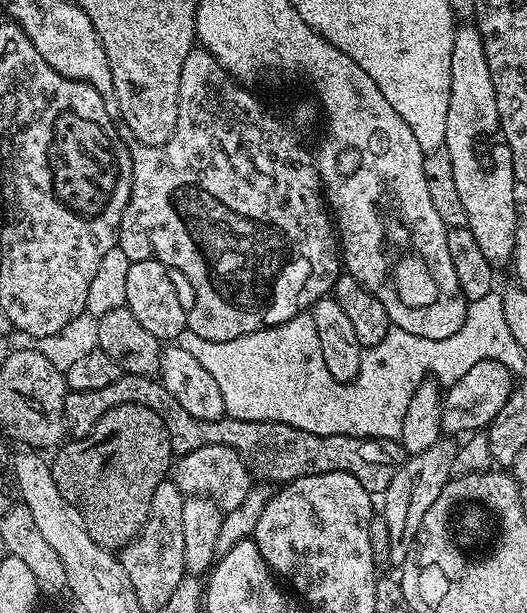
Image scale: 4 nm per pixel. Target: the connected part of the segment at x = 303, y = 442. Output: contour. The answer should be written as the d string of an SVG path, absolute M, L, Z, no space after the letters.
M123 374L120 380L104 388L95 388L92 392L70 390L64 400L67 431L74 438L90 434L92 428L96 428L100 416L120 404L144 404L144 408L152 408L152 412L164 420L164 428L168 428L175 455L196 452L196 448L212 444L224 444L241 454L251 475L266 484L285 484L304 476L316 476L320 472L348 472L348 476L356 476L356 480L364 484L367 492L378 496L386 491L392 476L396 476L404 461L402 446L388 438L320 436L316 432L292 428L283 422L249 422L229 416L211 422L196 420L196 416L184 412L184 408L176 404L172 392L168 392L168 388L164 388L157 377L145 378L139 374Z

